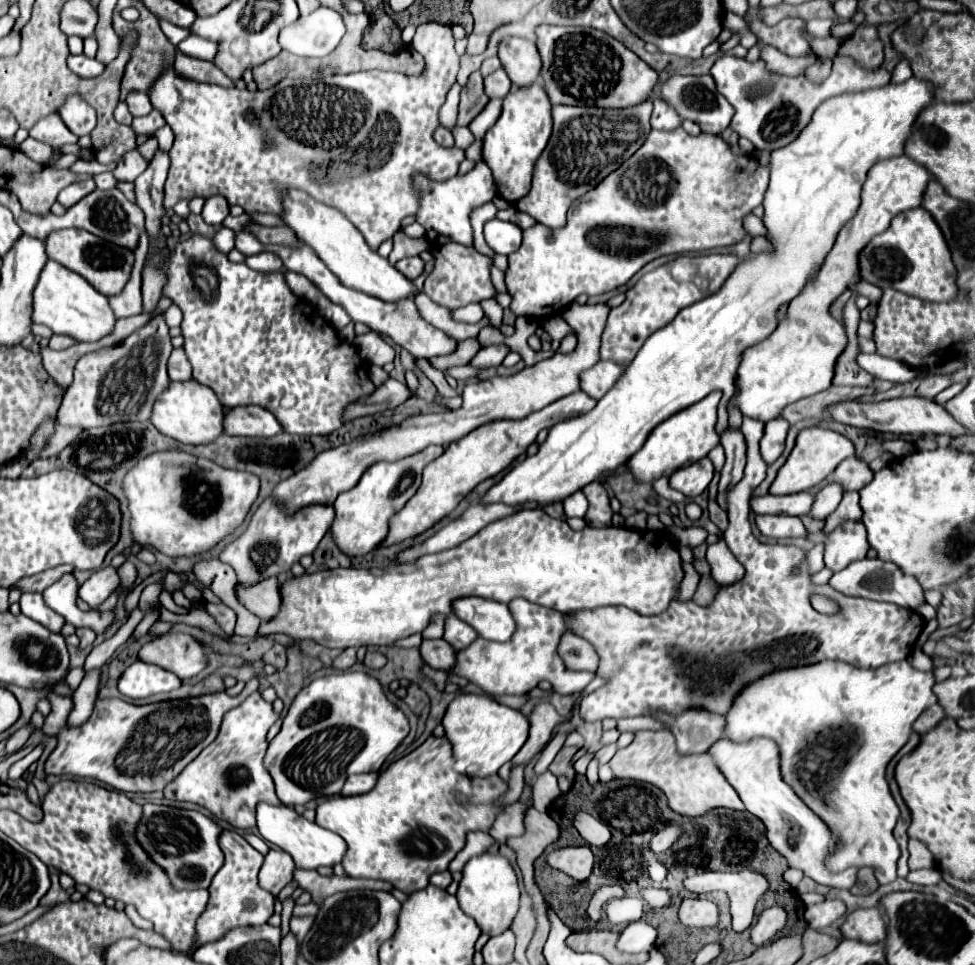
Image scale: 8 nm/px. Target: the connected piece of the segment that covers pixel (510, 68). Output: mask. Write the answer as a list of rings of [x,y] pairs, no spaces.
[[[505,36],[499,42],[499,60],[513,86],[527,86],[539,80],[541,58],[533,40]]]

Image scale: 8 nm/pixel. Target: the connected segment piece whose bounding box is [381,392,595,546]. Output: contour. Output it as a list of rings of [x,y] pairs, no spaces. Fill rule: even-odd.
[[[573,392],[571,396],[559,398],[553,404],[549,404],[537,412],[531,412],[523,420],[495,420],[495,422],[489,422],[489,424],[475,428],[473,432],[469,432],[461,440],[449,444],[449,448],[437,460],[427,464],[427,468],[423,470],[423,482],[421,482],[419,490],[409,500],[409,504],[405,504],[405,508],[401,508],[391,518],[387,540],[383,540],[381,546],[393,546],[393,544],[399,544],[399,542],[405,542],[405,540],[411,540],[411,538],[423,534],[433,524],[437,524],[443,516],[447,516],[451,510],[455,510],[457,504],[479,482],[499,474],[519,454],[523,454],[527,450],[527,446],[535,442],[539,430],[551,428],[559,420],[567,420],[567,418],[585,414],[593,406],[595,406],[595,400],[591,396],[587,396],[585,392]]]

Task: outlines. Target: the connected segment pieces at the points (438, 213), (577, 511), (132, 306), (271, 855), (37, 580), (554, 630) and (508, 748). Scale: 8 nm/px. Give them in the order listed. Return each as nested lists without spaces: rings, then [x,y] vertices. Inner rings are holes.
[[[477,162],[471,172],[465,176],[453,176],[445,182],[431,182],[427,176],[417,174],[415,186],[421,190],[421,206],[417,212],[417,222],[425,226],[425,236],[431,244],[445,244],[445,242],[459,242],[459,244],[473,244],[473,230],[469,222],[471,210],[477,206],[493,200],[497,196],[497,188],[491,176],[491,170],[485,162]]]
[[[575,492],[575,496],[567,496],[567,500],[563,500],[563,506],[565,506],[567,518],[573,518],[573,516],[583,518],[587,512],[587,498],[583,492]]]
[[[147,234],[141,236],[141,242],[135,250],[135,264],[131,270],[131,280],[127,282],[127,288],[119,294],[119,296],[109,296],[111,302],[111,310],[115,310],[115,316],[118,319],[133,316],[133,314],[141,314],[141,268],[147,256]]]
[[[269,850],[259,870],[259,886],[277,896],[293,880],[295,862],[283,850]]]
[[[63,564],[59,568],[51,568],[47,572],[41,572],[41,574],[35,574],[35,576],[27,576],[23,578],[17,588],[21,588],[23,592],[43,592],[47,586],[51,586],[53,582],[57,582],[61,576],[73,572],[71,564]]]
[[[515,598],[509,604],[511,616],[515,616],[515,634],[507,642],[489,642],[475,640],[463,652],[457,652],[455,668],[447,670],[449,674],[467,678],[469,682],[483,688],[487,694],[527,694],[541,680],[551,682],[553,692],[557,694],[579,694],[593,678],[595,672],[573,672],[567,670],[563,660],[557,654],[559,638],[565,632],[565,616],[557,610]]]
[[[459,694],[447,706],[443,716],[445,736],[453,746],[455,770],[467,776],[491,776],[509,762],[527,740],[529,720],[505,704],[491,700],[487,694]]]

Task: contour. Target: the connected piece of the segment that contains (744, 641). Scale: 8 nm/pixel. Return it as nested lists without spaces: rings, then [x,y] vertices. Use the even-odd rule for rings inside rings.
[[[743,416],[743,426],[741,426],[741,432],[745,434],[747,438],[747,466],[745,466],[745,474],[743,474],[743,480],[739,480],[739,484],[735,484],[735,488],[731,488],[731,492],[727,492],[727,518],[729,518],[729,526],[727,526],[727,546],[729,550],[735,554],[735,558],[745,566],[745,576],[743,580],[735,582],[735,584],[729,584],[729,586],[719,586],[719,592],[717,592],[717,598],[713,600],[713,604],[709,608],[701,608],[697,606],[695,602],[679,602],[677,598],[669,604],[669,608],[661,614],[655,614],[655,616],[641,616],[625,606],[605,606],[605,608],[595,608],[595,610],[577,610],[577,612],[569,612],[565,614],[567,616],[567,628],[571,628],[573,634],[589,640],[593,644],[595,650],[599,650],[599,668],[597,668],[597,674],[599,676],[605,676],[609,678],[609,682],[595,690],[593,694],[585,696],[581,700],[581,718],[583,720],[603,720],[607,716],[611,718],[627,718],[627,716],[645,716],[645,712],[651,708],[651,710],[665,710],[669,714],[679,714],[681,710],[685,708],[707,708],[711,712],[717,712],[717,714],[725,714],[729,710],[729,706],[733,704],[733,698],[739,694],[739,690],[743,690],[749,682],[761,678],[763,674],[769,674],[777,668],[789,668],[789,666],[807,666],[807,664],[815,664],[815,662],[821,662],[821,660],[839,660],[839,662],[847,662],[847,664],[853,664],[853,666],[859,666],[859,668],[879,668],[887,662],[899,662],[899,660],[905,660],[911,650],[913,650],[913,644],[915,640],[919,638],[921,630],[923,630],[923,618],[917,614],[917,612],[911,612],[907,608],[901,608],[901,606],[895,606],[895,604],[887,604],[887,602],[873,602],[873,600],[865,600],[865,598],[853,598],[853,596],[845,596],[837,590],[833,590],[831,586],[823,584],[823,586],[815,586],[811,584],[811,576],[805,576],[805,574],[793,574],[793,568],[805,558],[805,552],[797,546],[783,546],[783,544],[761,544],[755,540],[755,536],[751,534],[751,524],[749,524],[749,500],[751,500],[751,492],[763,482],[765,478],[765,470],[767,470],[767,464],[765,460],[759,456],[759,440],[763,438],[763,422],[761,420],[751,420],[747,416]],[[813,594],[821,594],[821,596],[827,596],[829,600],[833,600],[837,606],[839,606],[839,612],[837,614],[819,614],[809,598]]]

